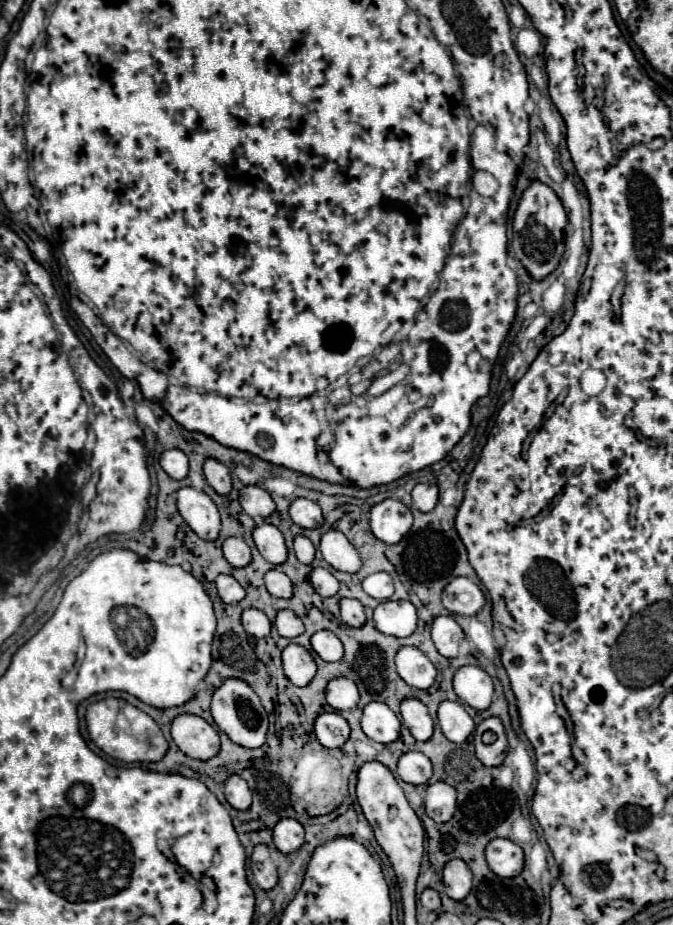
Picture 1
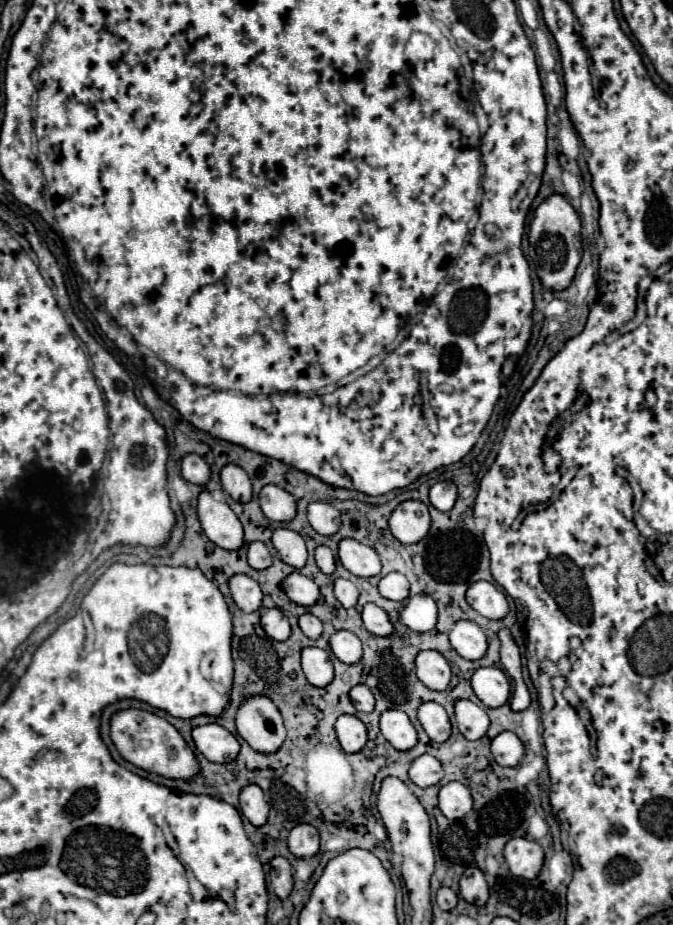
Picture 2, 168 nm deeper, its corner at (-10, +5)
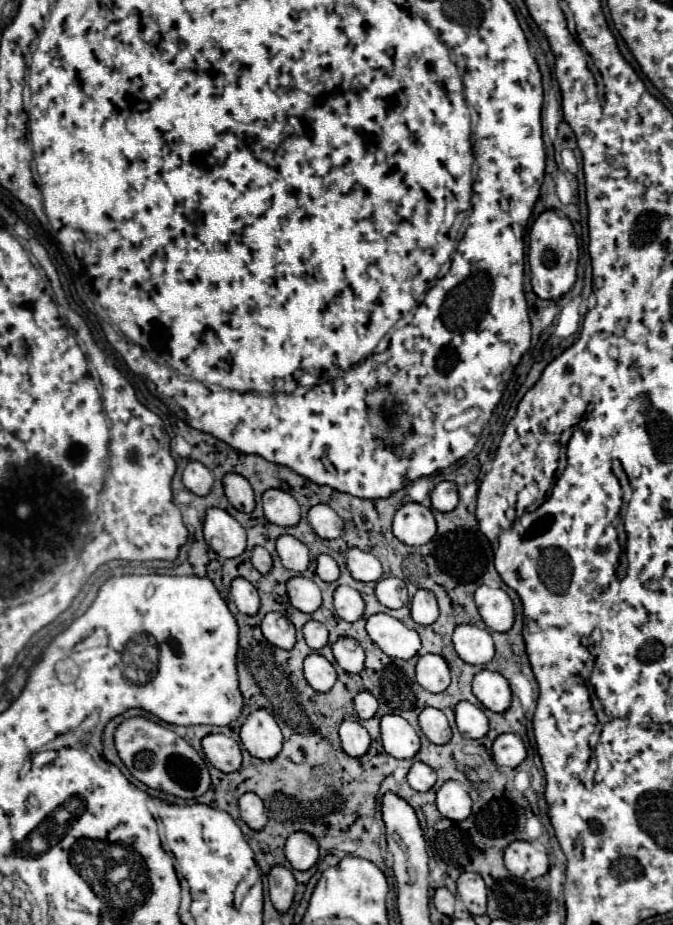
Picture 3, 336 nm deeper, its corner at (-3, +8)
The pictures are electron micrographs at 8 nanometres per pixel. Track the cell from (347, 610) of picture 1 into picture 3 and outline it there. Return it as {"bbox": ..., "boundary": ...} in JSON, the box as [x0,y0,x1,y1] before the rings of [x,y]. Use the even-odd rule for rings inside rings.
{"bbox":[366,613,420,659],"boundary":[[[378,613],[368,617],[366,631],[370,639],[390,657],[394,659],[410,659],[420,651],[420,635],[406,627],[402,621]]]}

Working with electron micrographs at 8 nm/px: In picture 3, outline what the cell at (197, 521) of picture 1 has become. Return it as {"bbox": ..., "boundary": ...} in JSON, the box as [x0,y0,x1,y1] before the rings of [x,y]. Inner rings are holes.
{"bbox":[204,509,246,559],"boundary":[[[208,509],[204,519],[204,539],[212,551],[224,559],[232,559],[246,549],[244,527],[222,509]]]}

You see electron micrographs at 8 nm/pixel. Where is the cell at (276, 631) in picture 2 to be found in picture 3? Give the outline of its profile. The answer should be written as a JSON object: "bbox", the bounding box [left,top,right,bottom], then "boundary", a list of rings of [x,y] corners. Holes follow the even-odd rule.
{"bbox":[262,613,296,651],"boundary":[[[268,613],[264,617],[262,633],[272,645],[276,645],[280,649],[286,649],[286,651],[290,651],[294,647],[294,643],[296,643],[294,625],[280,613]]]}

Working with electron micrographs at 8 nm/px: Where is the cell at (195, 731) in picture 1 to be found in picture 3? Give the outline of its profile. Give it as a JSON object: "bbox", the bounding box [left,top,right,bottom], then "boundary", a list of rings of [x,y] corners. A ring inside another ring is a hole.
{"bbox":[202,733,242,773],"boundary":[[[220,733],[218,735],[206,735],[202,739],[202,749],[204,749],[208,761],[224,773],[238,771],[242,765],[240,745],[232,737],[226,737]]]}

